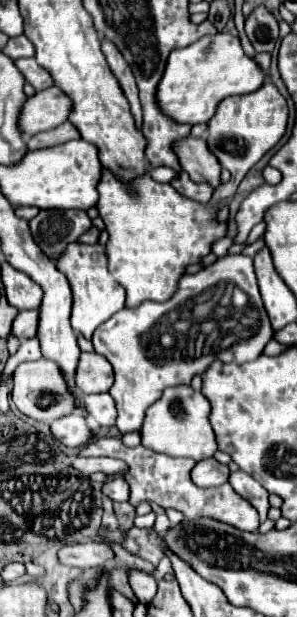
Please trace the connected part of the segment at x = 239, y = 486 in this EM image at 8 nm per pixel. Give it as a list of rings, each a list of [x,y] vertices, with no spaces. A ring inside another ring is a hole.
[[[243,471],[231,473],[229,483],[243,499],[247,499],[259,511],[259,517],[261,517],[261,523],[263,523],[267,519],[267,513],[269,513],[269,507],[271,507],[269,505],[269,493],[251,475],[247,475]]]

